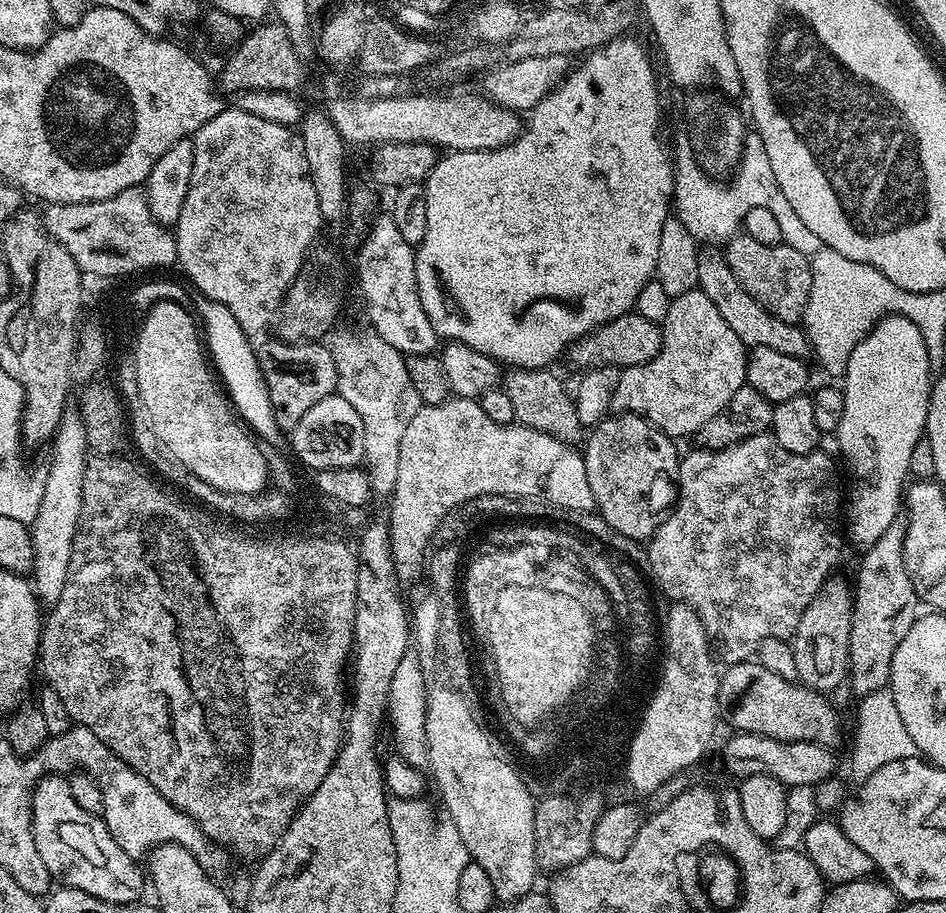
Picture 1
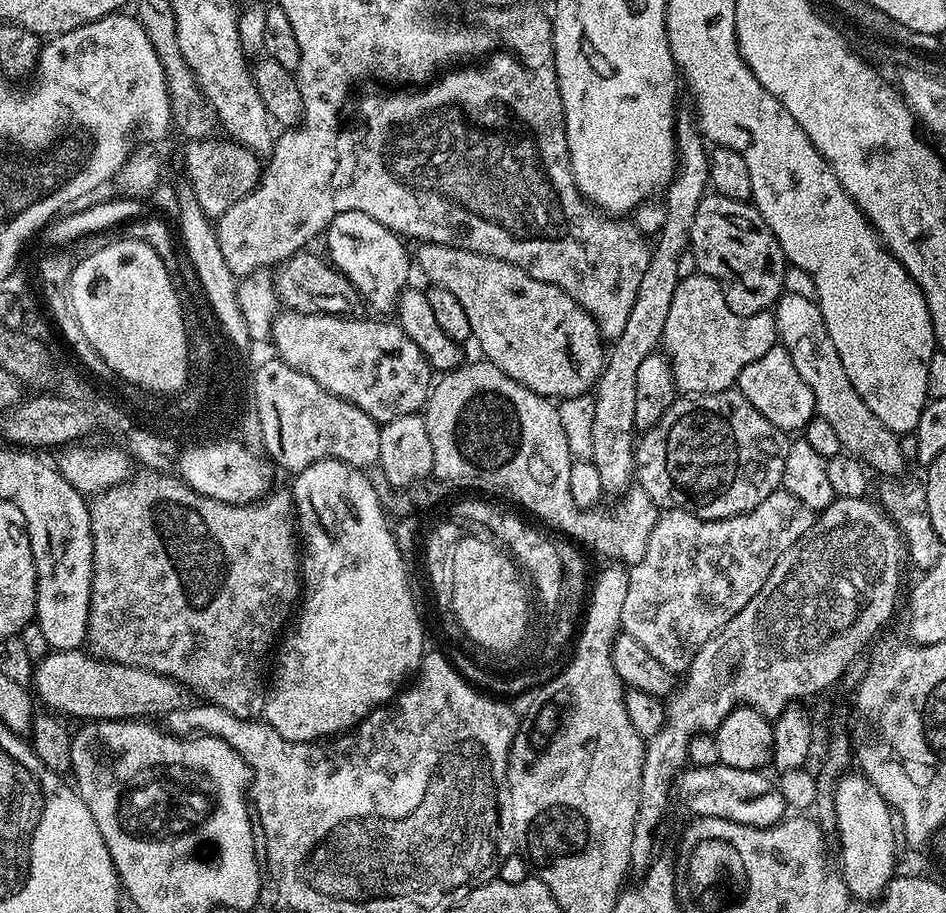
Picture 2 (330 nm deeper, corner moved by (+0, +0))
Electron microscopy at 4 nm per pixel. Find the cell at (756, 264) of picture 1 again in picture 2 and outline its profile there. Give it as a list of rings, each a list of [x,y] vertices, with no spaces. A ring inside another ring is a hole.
[[[706,194],[702,202],[698,202],[688,243],[697,259],[697,273],[720,283],[726,306],[730,306],[734,314],[753,316],[767,312],[775,309],[777,300],[785,295],[784,251],[755,204]]]

